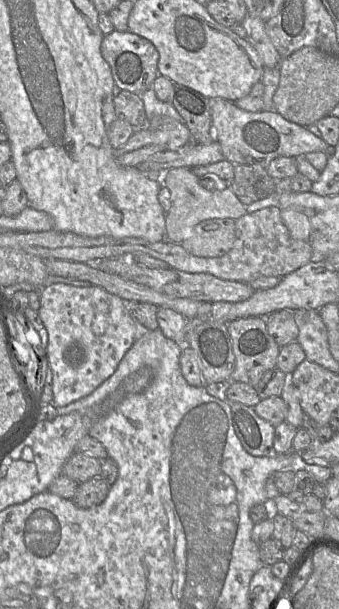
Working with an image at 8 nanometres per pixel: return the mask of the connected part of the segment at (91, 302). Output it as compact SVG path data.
M53 283L40 289L40 297L40 308L37 312L48 333L46 358L53 374L52 404L59 408L91 394L115 372L137 339L136 320L129 311L129 305L122 298L96 285L80 287Z

